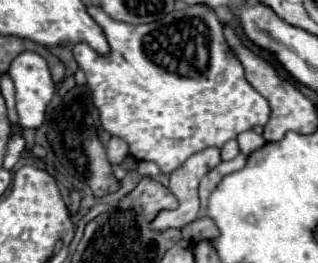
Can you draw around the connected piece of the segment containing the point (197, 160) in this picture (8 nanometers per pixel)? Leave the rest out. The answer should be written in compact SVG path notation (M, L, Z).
M206 147L204 151L198 151L190 159L186 159L172 175L170 175L170 191L178 197L178 207L160 211L160 215L154 219L156 231L166 231L170 227L184 227L186 223L192 223L198 219L198 183L200 179L214 169L220 163L220 149L218 147Z

